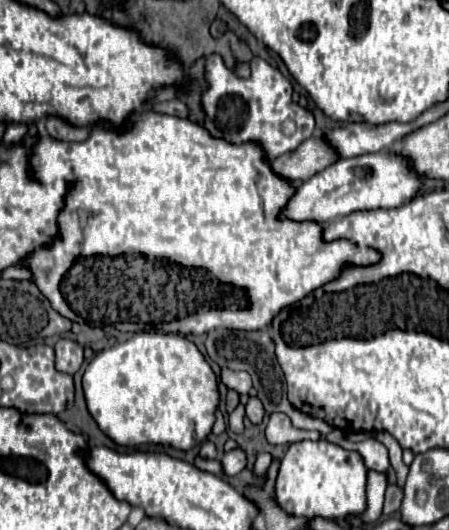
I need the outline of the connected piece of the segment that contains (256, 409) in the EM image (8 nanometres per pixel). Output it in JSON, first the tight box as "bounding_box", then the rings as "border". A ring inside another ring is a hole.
{"bounding_box":[246,397,264,425],"border":[[[250,397],[248,399],[248,403],[246,403],[246,415],[248,415],[248,419],[254,425],[258,425],[264,419],[264,407],[262,407],[262,403],[258,403],[258,397]]]}

